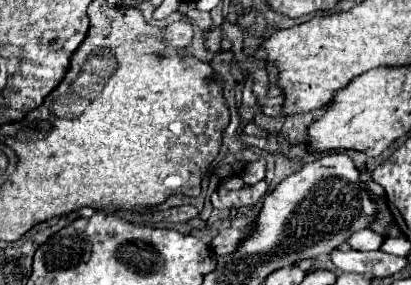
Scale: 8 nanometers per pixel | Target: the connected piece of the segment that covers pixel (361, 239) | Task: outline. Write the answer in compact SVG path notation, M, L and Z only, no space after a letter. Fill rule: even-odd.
M360 230L360 232L354 232L348 240L346 240L346 244L352 248L352 250L362 250L362 252L366 252L366 250L378 250L380 248L380 244L382 244L382 236L380 234L372 234L370 230Z

